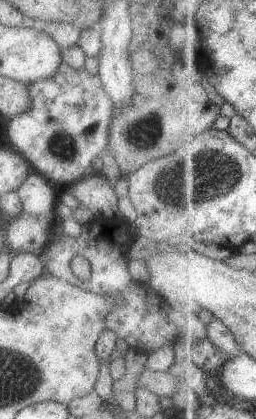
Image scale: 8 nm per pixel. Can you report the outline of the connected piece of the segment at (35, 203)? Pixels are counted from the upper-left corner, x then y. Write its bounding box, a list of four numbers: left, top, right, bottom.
[16,170,57,216]

